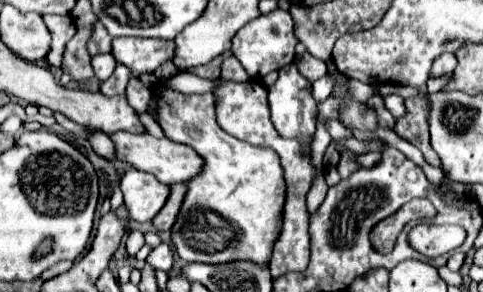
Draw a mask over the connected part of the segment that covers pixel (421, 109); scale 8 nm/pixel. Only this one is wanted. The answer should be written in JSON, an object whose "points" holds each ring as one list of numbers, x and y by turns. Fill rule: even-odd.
{"points":[[410,97,406,99,406,109,408,115,396,121,394,131,408,139,410,143,414,143,422,153,424,159,432,165,440,169,440,157,436,157,436,151,430,145,430,135,428,135,428,107,426,101,422,97]]}

